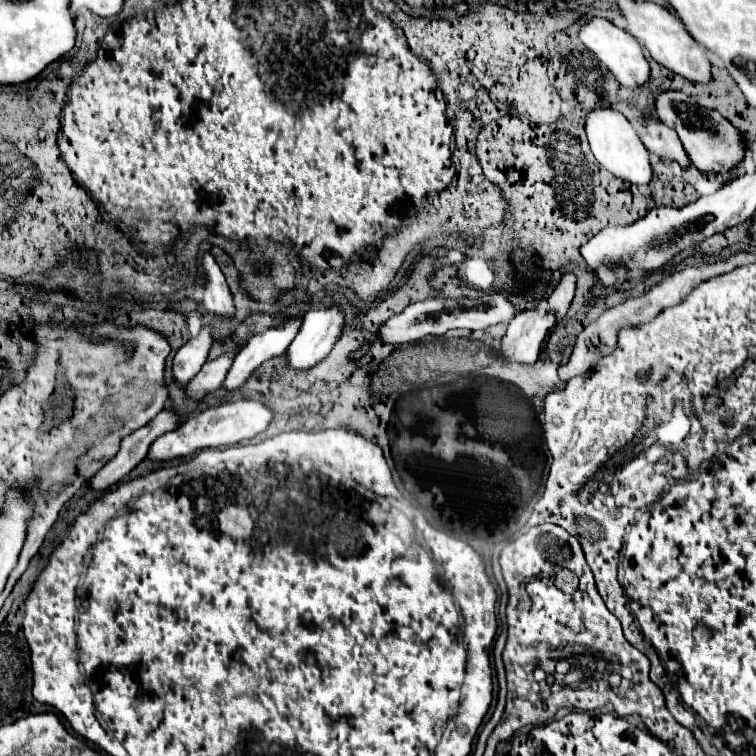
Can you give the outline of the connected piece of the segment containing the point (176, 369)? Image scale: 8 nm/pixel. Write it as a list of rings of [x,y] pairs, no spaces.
[[[203,327],[197,337],[191,337],[173,357],[173,379],[179,387],[185,387],[189,379],[193,379],[203,363],[207,361],[207,353],[211,347],[211,331]]]

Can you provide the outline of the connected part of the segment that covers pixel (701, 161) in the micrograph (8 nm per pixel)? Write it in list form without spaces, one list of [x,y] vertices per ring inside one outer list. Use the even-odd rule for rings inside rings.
[[[665,91],[655,99],[657,115],[663,123],[675,123],[675,131],[691,159],[701,173],[731,173],[745,159],[743,133],[731,125],[717,109],[707,109],[697,103],[687,103],[687,95],[681,91]]]

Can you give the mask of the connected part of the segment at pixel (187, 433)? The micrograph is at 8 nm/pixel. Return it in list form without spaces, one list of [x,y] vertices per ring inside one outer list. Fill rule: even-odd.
[[[239,401],[239,403],[225,403],[215,409],[207,409],[203,413],[197,413],[193,417],[187,417],[185,423],[181,423],[175,431],[169,431],[155,439],[149,447],[149,455],[145,455],[147,461],[175,461],[183,459],[189,455],[195,455],[201,449],[209,447],[227,447],[227,445],[237,445],[243,439],[251,439],[257,433],[265,431],[269,421],[271,421],[271,411],[263,403],[255,401]]]

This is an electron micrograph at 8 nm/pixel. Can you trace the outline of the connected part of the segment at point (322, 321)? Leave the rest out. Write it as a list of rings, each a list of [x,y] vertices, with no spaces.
[[[335,305],[309,311],[301,321],[299,333],[291,341],[291,347],[285,351],[285,365],[293,371],[307,371],[321,363],[339,339],[341,323],[343,319]]]

